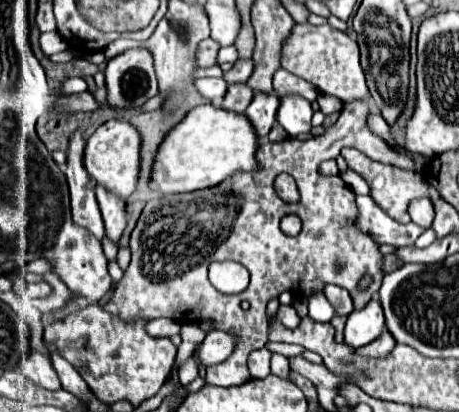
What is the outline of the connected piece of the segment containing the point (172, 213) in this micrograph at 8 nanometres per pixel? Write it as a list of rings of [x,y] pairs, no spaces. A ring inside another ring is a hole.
[[[367,101],[347,103],[337,123],[327,127],[317,137],[311,137],[305,141],[285,139],[281,143],[271,143],[271,141],[263,143],[255,155],[259,161],[259,169],[251,173],[251,179],[249,179],[249,173],[237,173],[235,177],[227,177],[223,185],[215,185],[215,189],[199,189],[199,193],[179,193],[171,197],[163,195],[163,197],[151,199],[143,207],[137,219],[137,225],[129,237],[131,263],[127,271],[123,273],[123,279],[115,285],[113,297],[103,309],[107,313],[117,315],[125,323],[133,323],[137,319],[159,319],[159,317],[179,319],[185,323],[211,321],[213,329],[227,331],[239,337],[239,345],[235,345],[235,353],[231,353],[227,361],[207,369],[205,381],[211,385],[221,385],[221,387],[241,385],[243,381],[251,377],[247,369],[247,355],[255,349],[261,349],[267,343],[265,307],[279,293],[289,291],[289,293],[295,293],[295,297],[311,297],[313,293],[321,293],[327,283],[333,283],[351,293],[355,309],[363,309],[367,301],[375,297],[383,281],[383,253],[379,251],[377,241],[367,237],[367,233],[359,233],[359,229],[355,229],[355,193],[343,183],[341,177],[323,177],[319,173],[319,163],[325,159],[335,159],[343,147],[357,147],[357,149],[363,147],[363,153],[373,157],[375,161],[383,161],[403,169],[413,169],[413,161],[409,157],[393,151],[381,137],[369,131],[365,123],[367,115],[369,115]],[[279,173],[289,173],[297,181],[297,187],[301,193],[301,199],[297,203],[281,203],[281,199],[277,197],[273,189],[273,181]],[[283,215],[297,215],[301,219],[303,227],[297,237],[289,237],[281,233],[279,221],[283,219]],[[211,261],[243,263],[243,267],[247,267],[247,271],[251,273],[249,287],[239,295],[219,295],[219,291],[207,279],[207,267],[211,265]],[[363,275],[371,275],[373,283],[367,291],[363,291],[361,295],[355,295],[357,283]],[[243,299],[251,303],[249,311],[241,309],[239,303]]]

